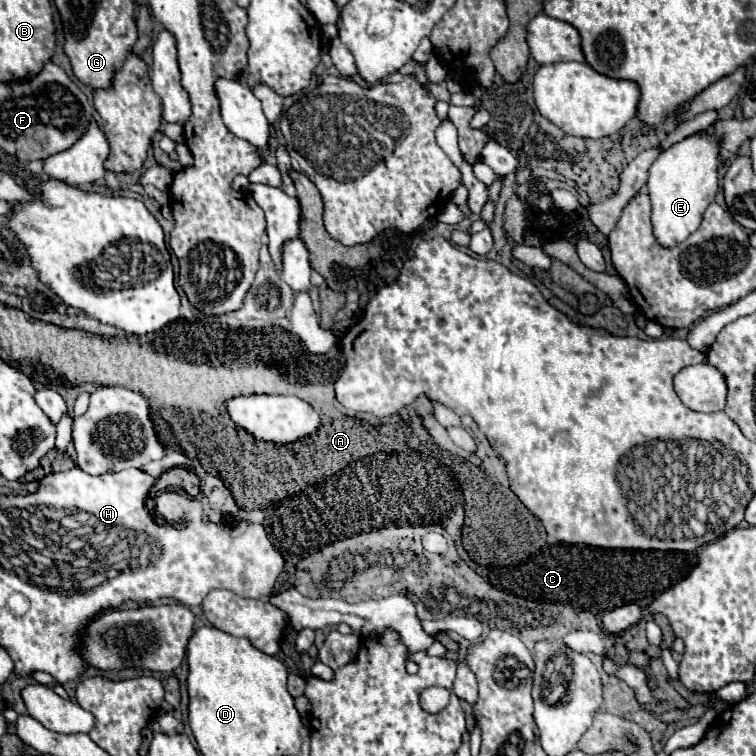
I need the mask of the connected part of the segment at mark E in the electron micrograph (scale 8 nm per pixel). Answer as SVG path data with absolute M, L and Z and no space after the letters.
M695 132L685 140L673 144L663 150L663 154L653 162L649 170L649 198L651 198L651 224L653 236L659 246L673 248L685 242L703 220L703 212L715 200L719 178L719 146L715 146L715 138Z

